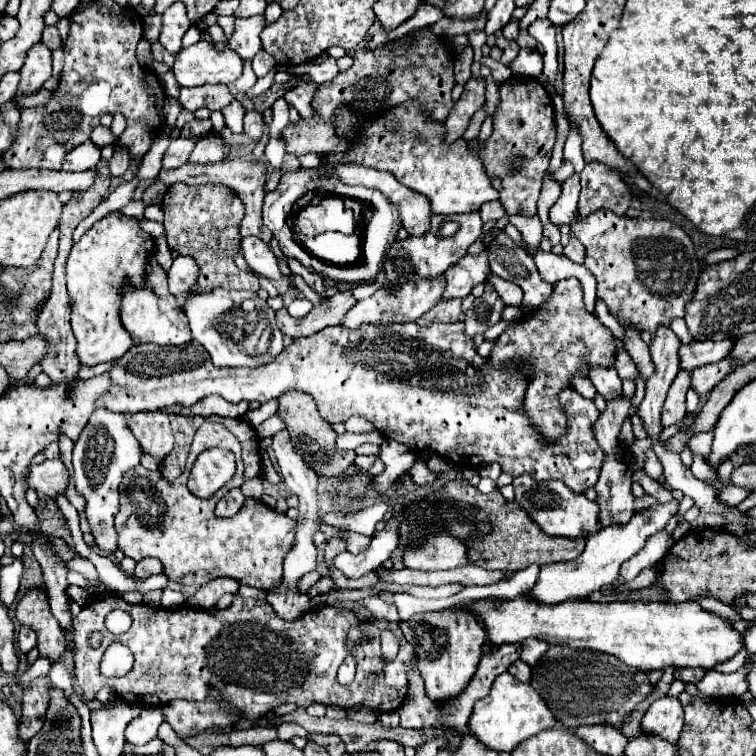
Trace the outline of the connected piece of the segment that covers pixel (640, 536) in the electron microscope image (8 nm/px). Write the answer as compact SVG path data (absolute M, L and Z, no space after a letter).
M671 499L667 503L653 503L641 511L635 511L629 523L615 523L609 527L603 527L599 533L591 535L587 539L585 551L573 559L573 561L563 561L563 563L553 563L553 565L543 565L539 579L535 587L531 589L533 597L545 603L557 603L565 599L585 599L591 591L601 589L603 585L611 585L617 579L619 567L623 561L631 559L637 555L647 539L659 531L665 529L669 519L679 511L679 499Z

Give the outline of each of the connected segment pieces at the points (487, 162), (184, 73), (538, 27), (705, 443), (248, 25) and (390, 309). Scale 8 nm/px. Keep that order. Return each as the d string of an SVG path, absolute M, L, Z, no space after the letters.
M513 75L507 81L499 85L499 105L493 117L493 133L485 143L479 141L469 141L469 151L477 153L479 159L483 161L487 175L491 179L493 189L499 193L499 201L505 207L507 215L523 215L523 217L533 217L537 215L537 197L543 185L543 177L549 169L551 161L551 151L555 145L555 109L553 101L543 85L535 77L525 77L525 75Z
M209 41L181 49L173 65L173 73L181 87L199 87L205 83L235 83L243 73L243 61L233 53L217 53Z
M537 19L528 26L528 34L535 37L543 49L545 56L543 58L543 69L559 69L557 60L556 32L553 23L549 19Z
M713 431L697 433L697 435L693 435L693 437L689 439L689 449L705 457L705 453L709 453L709 445L711 445L711 441L713 441Z
M253 15L249 19L237 19L231 35L229 49L233 49L243 61L251 61L261 51L261 31L265 27L265 15Z
M441 277L437 281L409 281L405 285L397 285L395 287L397 295L393 295L393 297L389 297L389 289L381 289L375 295L371 295L369 299L357 301L355 307L351 307L345 313L341 325L347 327L347 329L357 329L363 323L387 325L387 323L411 323L411 321L417 321L423 313L427 313L433 305L437 305L437 301L441 299L443 289L445 289L445 281L441 281Z

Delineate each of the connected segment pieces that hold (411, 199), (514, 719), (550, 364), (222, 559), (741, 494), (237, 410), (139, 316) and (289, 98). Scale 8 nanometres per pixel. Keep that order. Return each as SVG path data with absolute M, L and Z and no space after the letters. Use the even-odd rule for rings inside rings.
M321 159L321 165L317 169L313 169L317 175L329 175L329 177L335 177L339 179L341 183L347 183L347 185L363 185L363 187L369 187L369 189L377 189L381 191L393 205L397 205L397 211L401 215L401 225L409 231L409 235L421 235L425 233L425 229L429 229L429 215L431 215L431 209L429 209L429 199L425 195L419 195L415 191L411 191L409 187L401 185L391 173L387 171L379 171L379 169L373 169L373 167L363 167L363 165L353 165L353 163L339 163L339 165L333 165L329 163L327 159Z
M503 673L495 679L491 693L475 703L473 715L467 723L467 729L473 737L477 737L485 747L493 751L513 751L521 741L537 735L539 731L555 727L555 717L549 713L549 707L545 701L541 701L539 693L527 685L515 679L511 673Z
M571 277L565 281L559 281L553 289L553 295L541 305L537 307L533 313L527 313L523 319L515 321L513 325L509 325L509 329L505 329L497 339L495 339L495 347L489 355L489 363L493 367L503 367L507 361L513 363L519 369L529 369L529 383L523 395L523 409L525 415L529 419L529 423L537 429L537 433L543 437L545 443L553 445L557 443L565 433L567 433L567 415L559 403L559 393L565 389L573 389L573 377L575 375L585 375L589 377L591 365L593 367L605 367L611 369L615 367L615 359L617 359L617 345L615 345L617 337L611 333L611 329L607 329L597 315L593 315L591 311L587 311L585 303L583 303L583 289L579 279Z
M205 421L195 433L186 461L186 469L175 483L165 481L159 471L149 471L143 465L137 465L135 469L131 469L123 475L121 485L119 485L121 509L115 517L119 547L123 549L123 553L127 557L133 557L135 561L139 561L141 557L157 557L163 563L163 573L169 577L169 581L175 581L179 585L191 585L191 579L205 581L209 577L233 577L235 581L243 583L243 585L267 591L269 587L277 585L277 581L281 581L283 557L289 551L289 545L293 545L293 537L295 537L295 521L283 513L277 513L275 509L267 507L261 501L245 501L245 505L239 509L239 513L229 519L215 517L215 513L213 513L215 503L219 499L223 499L223 495L227 495L227 491L241 487L243 481L245 481L245 475L243 475L243 459L241 459L239 439L225 425ZM209 447L225 447L225 449L233 451L237 457L237 471L235 471L233 479L225 487L221 487L213 497L201 499L201 497L195 497L187 489L187 477L190 475L195 457Z
M725 487L719 497L721 501L725 501L727 505L739 505L741 501L745 501L753 491L751 489L745 489L745 487Z
M205 397L205 399L197 401L193 407L189 407L189 413L193 413L193 415L205 415L205 417L211 415L211 413L241 417L247 411L249 411L249 403L247 401L241 401L241 403L233 405L233 403L227 403L221 397Z
M155 259L149 261L147 271L149 271L149 285L145 289L133 289L133 287L125 289L123 301L121 301L121 323L141 343L155 343L161 347L189 343L193 339L189 321L185 319L185 313L179 301L167 289L167 273L159 267Z
M301 77L299 83L297 83L297 87L291 89L289 93L285 93L283 97L285 97L287 103L291 103L291 105L297 107L297 111L299 111L299 115L301 115L303 119L309 119L309 117L313 117L311 99L313 99L315 89L317 89L317 85L315 85L313 81L305 81L305 79Z

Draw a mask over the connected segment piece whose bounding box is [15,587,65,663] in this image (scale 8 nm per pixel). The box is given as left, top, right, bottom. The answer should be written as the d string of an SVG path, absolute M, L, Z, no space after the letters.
M41 587L31 589L25 599L17 603L15 617L21 625L27 625L37 633L39 655L47 657L51 663L59 661L59 657L65 653L65 635L59 621L51 615L47 595Z

